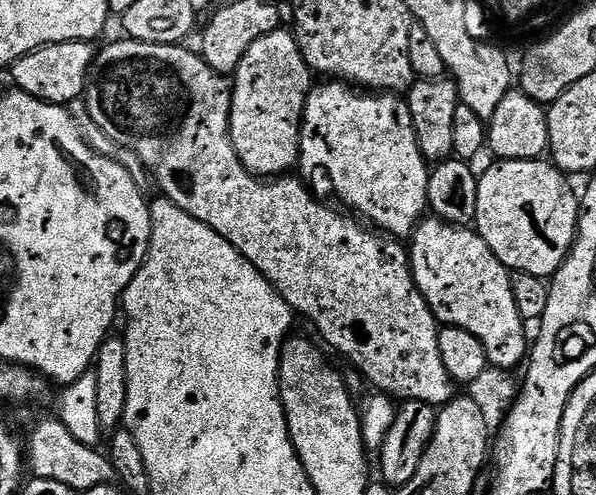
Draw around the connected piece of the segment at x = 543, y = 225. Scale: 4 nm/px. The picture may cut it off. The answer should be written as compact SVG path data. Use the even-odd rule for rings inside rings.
M544 158L502 159L494 164L482 170L477 180L479 209L475 230L510 272L522 271L548 280L563 265L575 241L578 192L573 192L566 172Z

